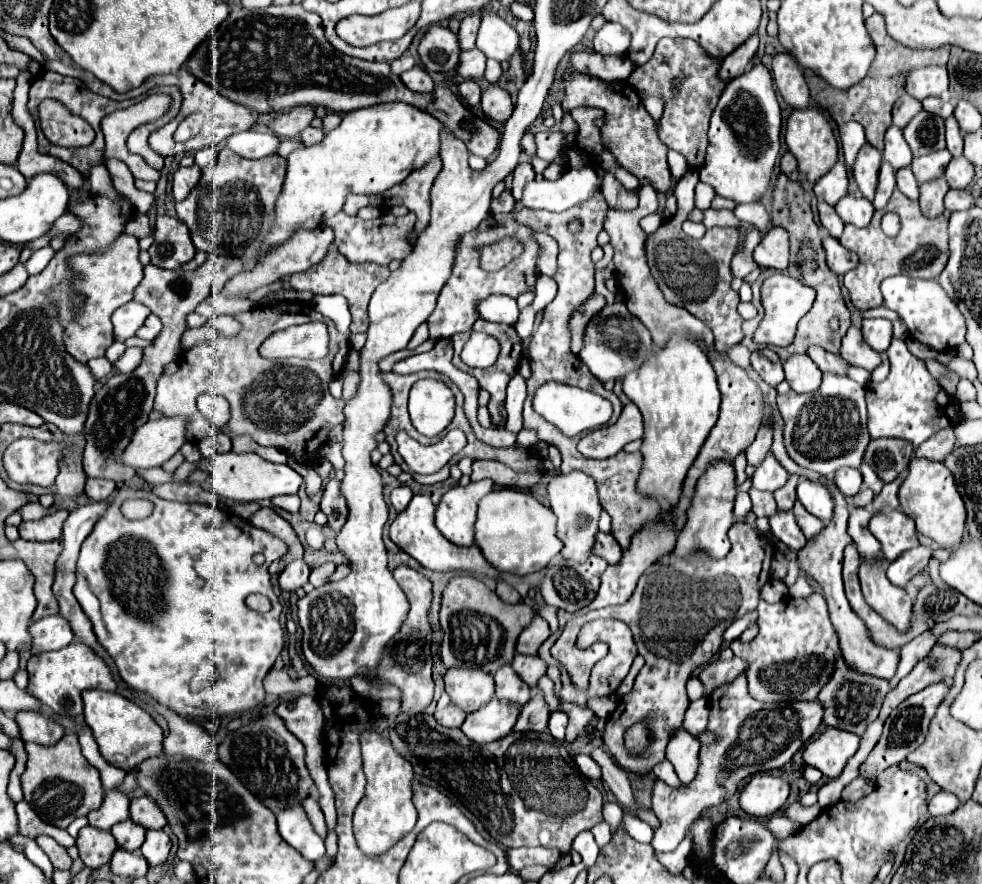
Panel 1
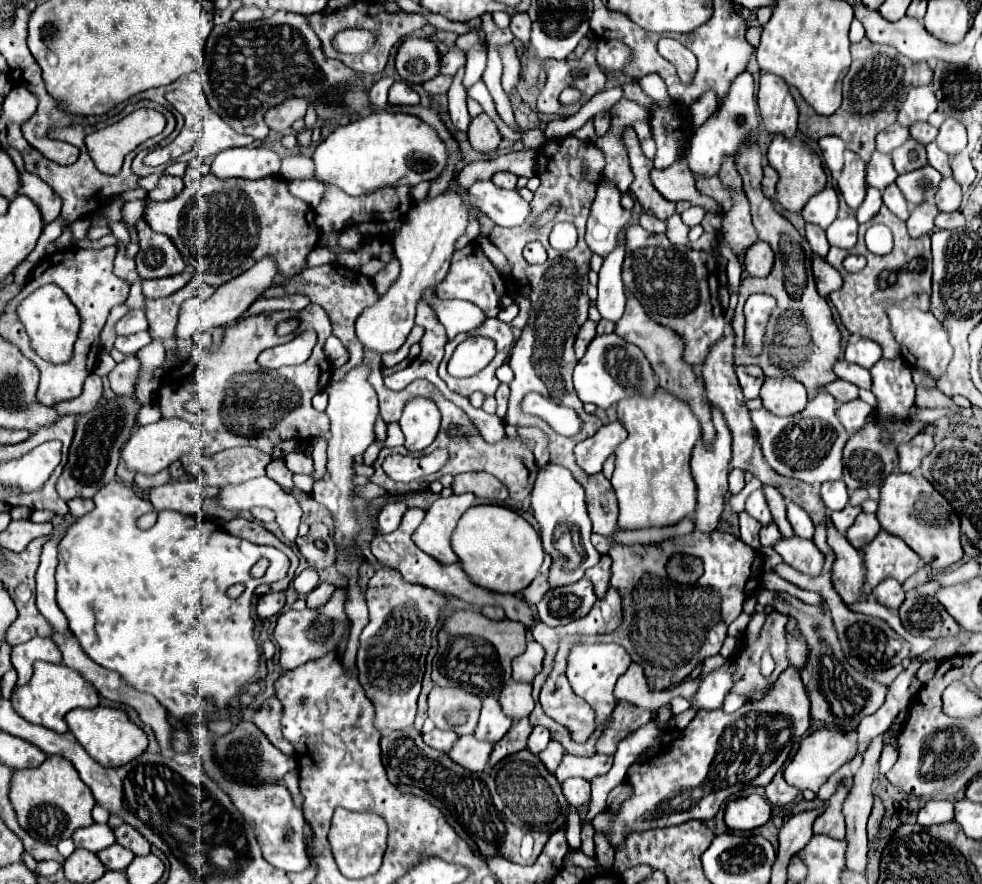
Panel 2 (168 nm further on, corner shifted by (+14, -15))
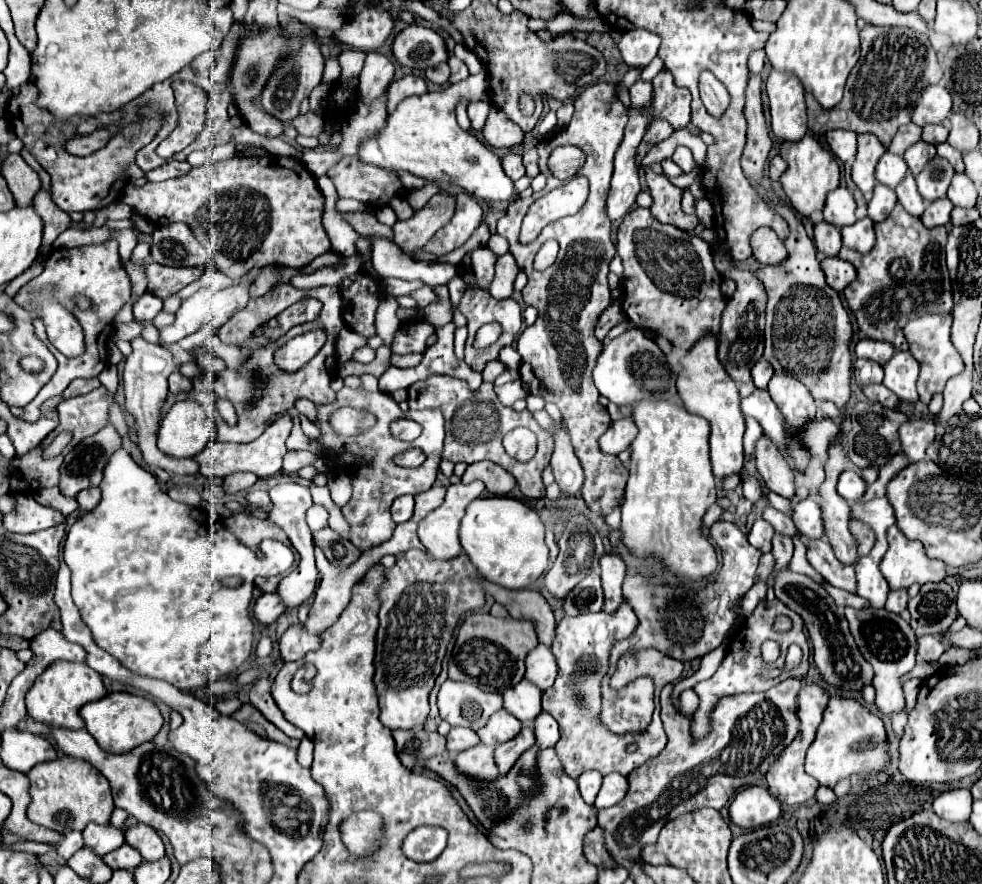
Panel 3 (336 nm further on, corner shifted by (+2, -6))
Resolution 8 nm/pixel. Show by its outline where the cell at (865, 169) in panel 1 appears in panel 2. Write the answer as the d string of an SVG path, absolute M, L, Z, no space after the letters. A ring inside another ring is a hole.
M846 151L846 167L838 177L838 189L852 211L860 207L866 195L866 163L852 151Z

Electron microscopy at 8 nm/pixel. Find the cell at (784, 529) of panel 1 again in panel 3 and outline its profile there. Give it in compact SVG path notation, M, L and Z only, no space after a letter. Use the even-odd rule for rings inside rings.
M818 538L818 540L808 540L808 562L812 568L832 586L842 588L850 594L856 594L856 576L854 576L854 566L844 566L832 552L832 546Z

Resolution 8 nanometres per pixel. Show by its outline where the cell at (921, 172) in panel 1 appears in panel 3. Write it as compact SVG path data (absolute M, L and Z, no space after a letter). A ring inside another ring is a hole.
M932 158L924 170L916 176L916 184L918 184L918 192L922 194L924 200L932 202L938 200L942 196L946 196L946 190L950 186L950 180L954 176L954 168L950 164L946 164L944 158Z

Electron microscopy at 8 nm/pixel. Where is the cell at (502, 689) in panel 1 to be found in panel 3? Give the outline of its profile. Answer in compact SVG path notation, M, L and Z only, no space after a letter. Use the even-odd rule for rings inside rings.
M504 708L498 710L498 714L494 714L490 718L490 722L478 730L478 736L484 744L488 746L496 746L496 744L502 744L502 742L508 742L512 740L518 732L520 732L522 724L518 718L514 718L512 714L508 714Z

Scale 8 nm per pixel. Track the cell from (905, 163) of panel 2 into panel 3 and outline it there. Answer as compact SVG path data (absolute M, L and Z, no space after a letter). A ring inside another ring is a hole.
M916 142L914 146L910 146L906 152L904 152L904 162L908 164L910 172L916 176L922 172L922 168L936 156L936 148L926 144L926 142Z

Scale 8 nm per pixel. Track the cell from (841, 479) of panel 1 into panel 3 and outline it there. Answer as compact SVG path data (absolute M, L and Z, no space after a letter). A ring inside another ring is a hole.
M844 470L838 480L838 494L848 502L856 502L866 492L866 482L856 470Z

